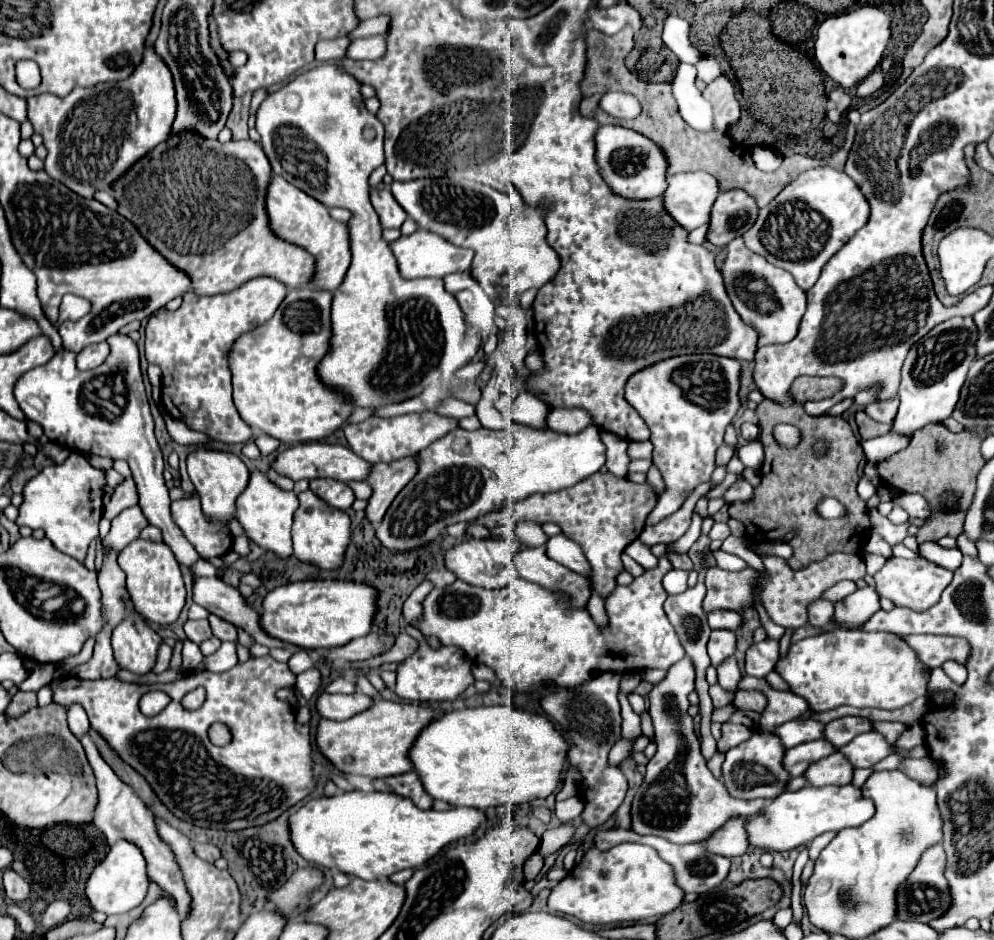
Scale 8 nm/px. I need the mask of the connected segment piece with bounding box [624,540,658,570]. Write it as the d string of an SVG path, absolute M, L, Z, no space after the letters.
M634 540L624 552L628 552L630 558L634 558L638 564L642 564L646 570L648 568L654 568L656 566L656 556L650 552L650 548L646 544L642 544L640 540Z

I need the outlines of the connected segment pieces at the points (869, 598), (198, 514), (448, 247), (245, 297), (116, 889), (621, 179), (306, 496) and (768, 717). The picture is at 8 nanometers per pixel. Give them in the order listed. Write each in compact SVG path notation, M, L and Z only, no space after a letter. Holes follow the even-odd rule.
M866 586L866 588L856 590L854 594L846 596L846 600L840 600L834 610L834 620L820 630L828 632L828 630L860 628L878 610L880 610L878 592L872 586Z
M192 492L188 498L172 502L170 512L172 520L178 524L178 528L182 528L186 540L198 548L198 554L202 558L224 556L232 548L232 534L226 528L210 524L204 518L196 492Z
M416 230L410 236L402 236L400 240L392 242L390 248L398 260L398 270L402 278L444 278L454 272L470 270L474 260L474 250L454 246L442 236L428 230Z
M258 276L248 280L234 292L216 296L186 294L182 306L174 312L158 310L146 324L146 360L162 368L166 380L166 398L162 398L168 414L182 420L188 428L208 434L212 440L234 444L252 436L248 424L236 412L232 402L230 368L226 354L234 340L264 324L284 300L288 288L270 278ZM172 382L172 386L170 386Z
M118 840L108 856L94 868L94 872L90 874L88 882L86 882L86 896L92 904L94 910L104 912L108 916L112 914L124 914L136 906L142 904L142 900L146 898L146 890L148 890L148 880L146 880L146 860L142 856L142 852L126 842L126 840Z
M600 126L594 142L600 174L616 196L630 200L652 200L652 196L660 196L666 190L666 160L662 150L652 140L622 126Z
M310 490L298 494L300 508L294 516L292 526L292 540L294 540L294 556L302 562L308 562L320 570L336 570L344 564L346 546L350 542L350 518L346 512L330 508L328 504L322 504L318 496L314 496Z
M746 676L740 680L738 688L742 690L758 690L766 696L768 704L760 716L760 728L772 732L778 724L784 724L788 720L796 720L802 714L810 712L810 706L804 698L800 698L798 694L790 692L790 690L774 690L766 678L752 678Z

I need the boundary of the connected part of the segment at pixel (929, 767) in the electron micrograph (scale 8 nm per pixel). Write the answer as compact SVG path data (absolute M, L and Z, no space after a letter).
M902 758L900 762L900 772L904 772L906 776L926 784L926 786L932 786L934 780L938 778L936 774L936 766L934 766L934 760L932 758L924 758L924 760L912 760L912 758Z

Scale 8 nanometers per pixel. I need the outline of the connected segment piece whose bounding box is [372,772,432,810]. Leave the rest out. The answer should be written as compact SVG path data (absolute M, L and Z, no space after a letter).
M406 772L402 776L388 776L388 778L382 778L382 780L374 780L372 786L378 792L400 794L400 796L412 800L422 810L432 810L432 798L426 796L416 772Z

